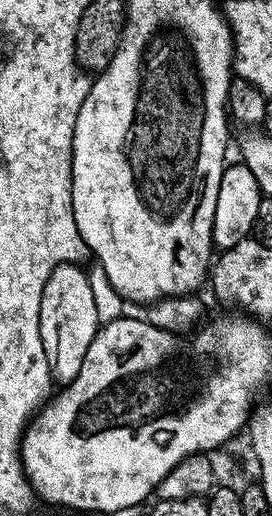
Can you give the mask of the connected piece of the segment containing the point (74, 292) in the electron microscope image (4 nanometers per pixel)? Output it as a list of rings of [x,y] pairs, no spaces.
[[[77,262],[57,266],[51,278],[47,278],[47,286],[43,286],[43,298],[39,302],[39,334],[43,338],[43,350],[53,369],[54,381],[61,386],[68,385],[79,374],[83,358],[87,358],[87,350],[99,327],[89,272],[81,267]]]

